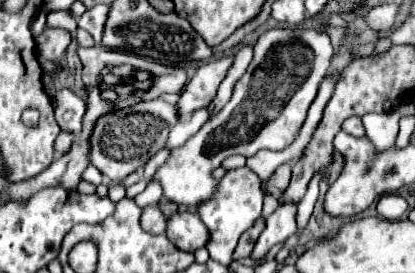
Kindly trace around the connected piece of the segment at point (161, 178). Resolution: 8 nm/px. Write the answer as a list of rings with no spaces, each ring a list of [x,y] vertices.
[[[273,27],[265,31],[257,43],[255,43],[255,55],[249,63],[245,75],[235,83],[233,95],[229,103],[215,115],[209,117],[209,121],[187,139],[183,147],[177,147],[171,151],[171,157],[167,163],[155,173],[153,179],[157,179],[163,187],[163,195],[179,205],[191,205],[197,207],[201,201],[209,199],[217,187],[217,181],[211,177],[211,171],[221,165],[221,161],[229,155],[245,155],[251,157],[261,149],[281,151],[289,147],[295,139],[295,133],[301,129],[307,109],[313,103],[319,83],[329,71],[329,63],[333,57],[333,43],[325,29],[309,29],[309,27]]]

